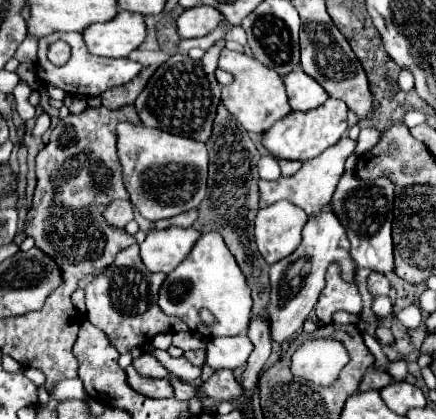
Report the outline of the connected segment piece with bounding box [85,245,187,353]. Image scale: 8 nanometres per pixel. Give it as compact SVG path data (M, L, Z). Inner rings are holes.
M139 245L123 249L113 265L99 273L87 287L87 321L109 335L119 353L129 353L133 347L147 345L159 333L187 331L181 319L161 313L157 305L157 291L165 279L165 273L149 273L139 257Z

